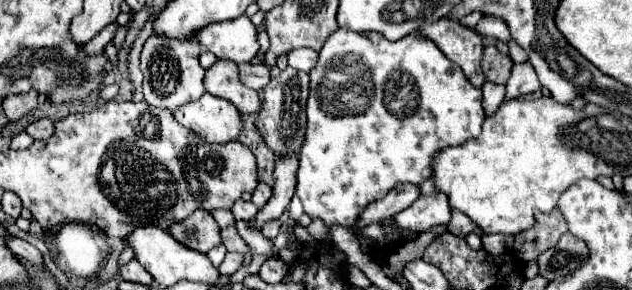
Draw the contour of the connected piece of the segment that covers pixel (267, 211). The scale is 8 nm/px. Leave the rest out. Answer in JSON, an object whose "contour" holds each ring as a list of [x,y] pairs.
{"contour":[[[285,155],[285,157],[277,157],[275,161],[275,185],[273,185],[273,197],[267,201],[267,205],[263,209],[259,209],[259,213],[255,215],[255,219],[251,221],[249,229],[257,229],[261,231],[261,227],[267,221],[273,219],[281,219],[283,211],[289,207],[291,197],[295,195],[295,173],[299,167],[299,157],[295,155]]]}

